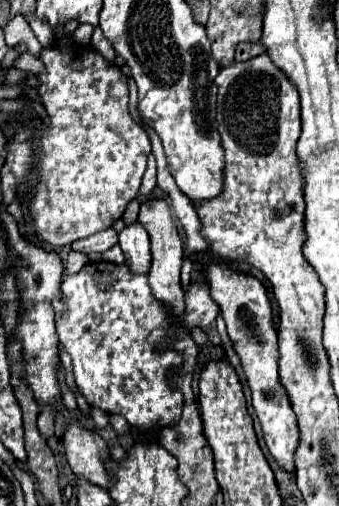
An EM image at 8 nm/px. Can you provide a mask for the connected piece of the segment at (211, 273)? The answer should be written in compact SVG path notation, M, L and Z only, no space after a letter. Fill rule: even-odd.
M203 262L201 268L205 274L205 282L209 284L209 294L221 308L229 338L233 340L235 352L239 354L243 370L247 374L251 396L253 396L253 408L261 422L263 438L269 448L269 454L275 458L275 462L285 472L293 474L295 472L295 450L299 444L299 426L297 426L297 418L289 406L285 388L279 382L277 332L273 328L273 314L271 314L271 304L269 304L267 292L255 276L233 270L227 264Z

